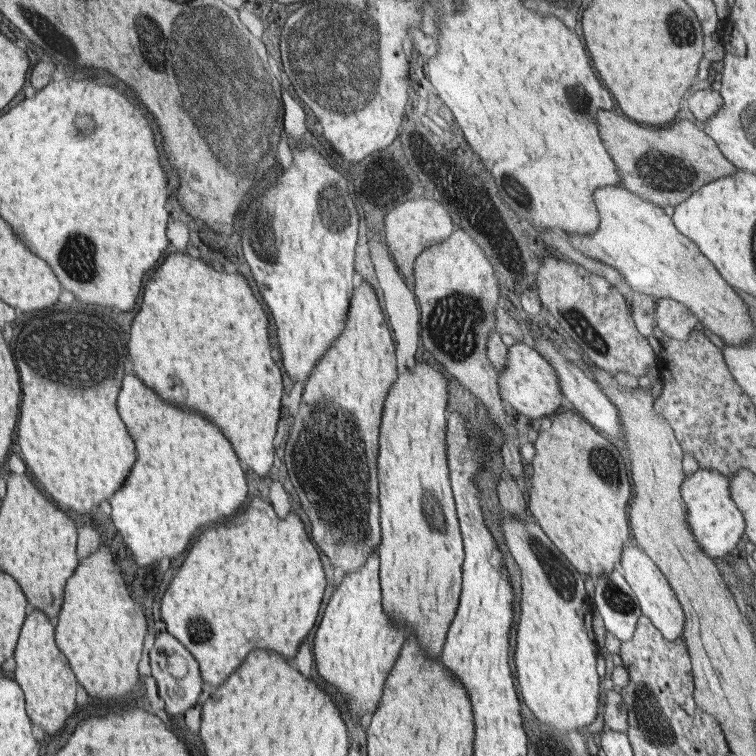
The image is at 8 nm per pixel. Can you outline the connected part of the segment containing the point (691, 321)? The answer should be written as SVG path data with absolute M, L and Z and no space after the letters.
M656 300L656 322L663 335L676 340L688 340L692 330L700 327L698 317L681 302Z

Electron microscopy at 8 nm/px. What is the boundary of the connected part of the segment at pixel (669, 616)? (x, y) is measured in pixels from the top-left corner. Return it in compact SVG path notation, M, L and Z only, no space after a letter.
M631 538L624 544L619 571L621 571L623 578L633 590L635 598L638 600L641 614L649 618L650 622L669 641L682 638L685 630L686 615L684 615L684 609L682 609L680 601L676 597L674 589L670 586L664 573L656 566L656 563Z

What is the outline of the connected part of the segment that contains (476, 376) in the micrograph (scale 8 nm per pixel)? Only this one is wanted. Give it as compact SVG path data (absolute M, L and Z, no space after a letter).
M456 230L446 241L423 250L415 260L413 293L420 309L419 332L428 351L450 375L467 390L478 396L486 406L494 424L504 428L506 440L502 444L502 460L505 470L522 484L523 465L518 452L516 430L506 422L502 400L498 396L498 374L487 354L488 338L496 326L494 306L498 304L500 290L494 274L494 266L486 258L484 250L464 230Z

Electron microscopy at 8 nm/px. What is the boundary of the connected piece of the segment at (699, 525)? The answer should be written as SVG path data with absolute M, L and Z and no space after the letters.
M700 469L687 475L680 488L681 497L688 507L688 527L702 551L716 562L728 558L728 554L732 556L740 538L745 536L744 515L730 497L730 482L730 477L714 469Z

